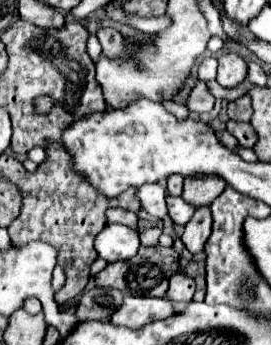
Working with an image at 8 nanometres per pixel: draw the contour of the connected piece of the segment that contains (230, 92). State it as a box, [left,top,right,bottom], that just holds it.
[206,79,251,101]

